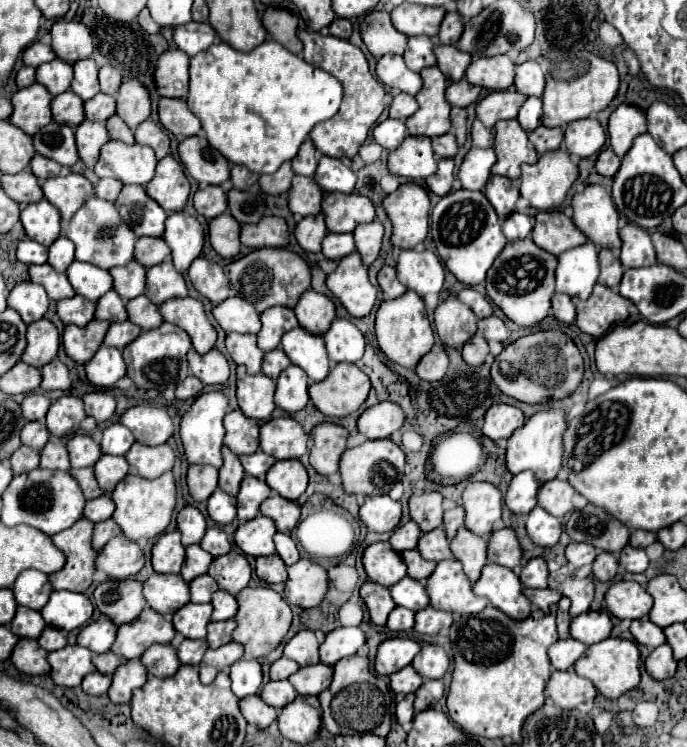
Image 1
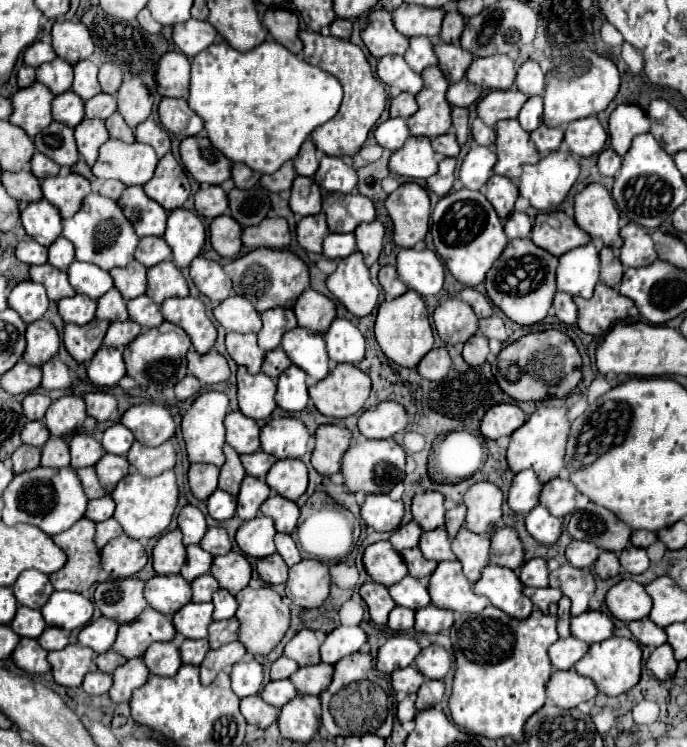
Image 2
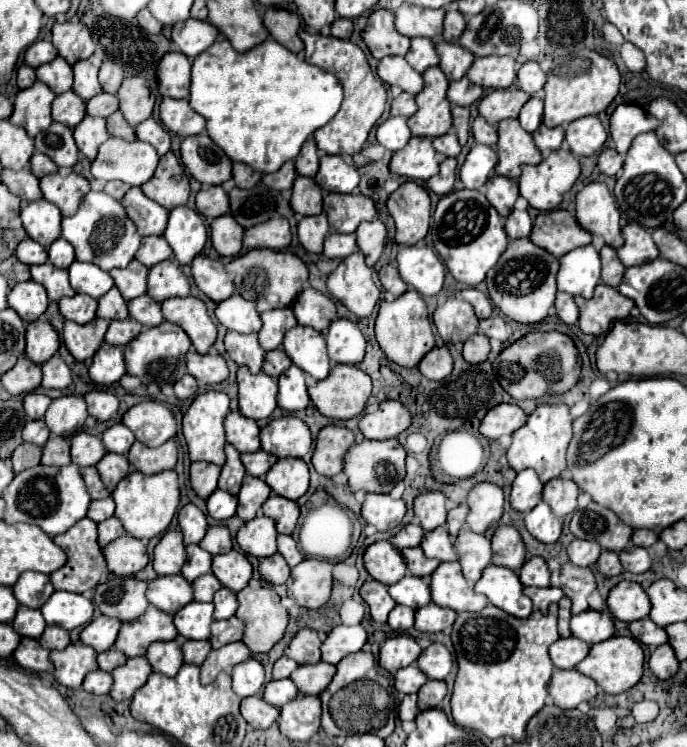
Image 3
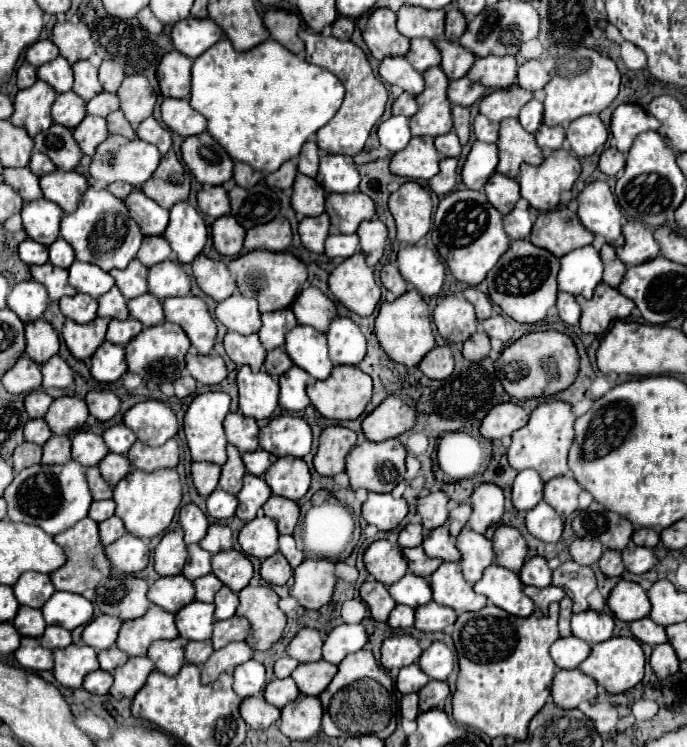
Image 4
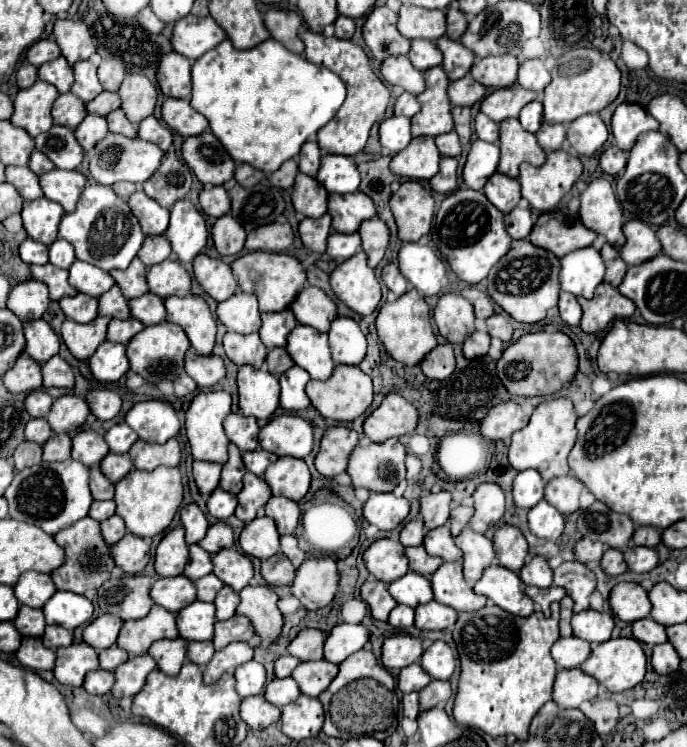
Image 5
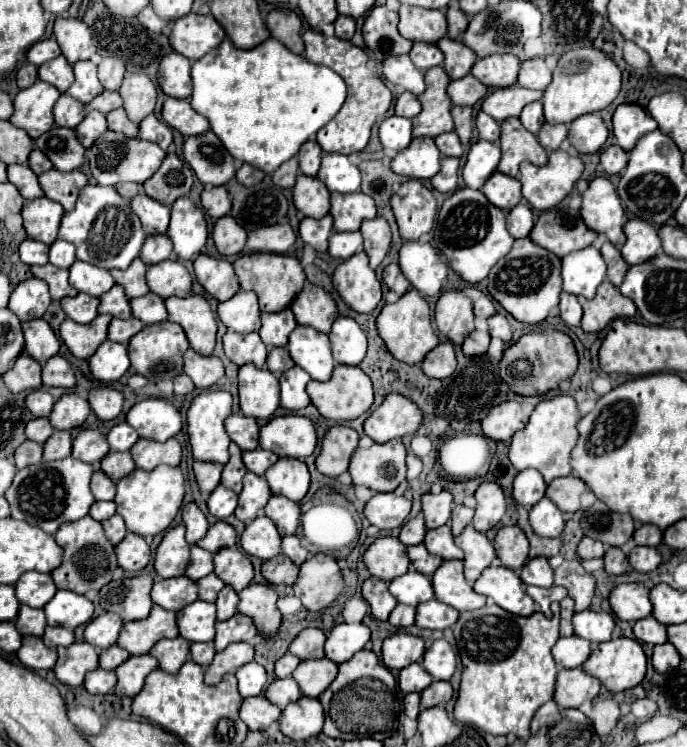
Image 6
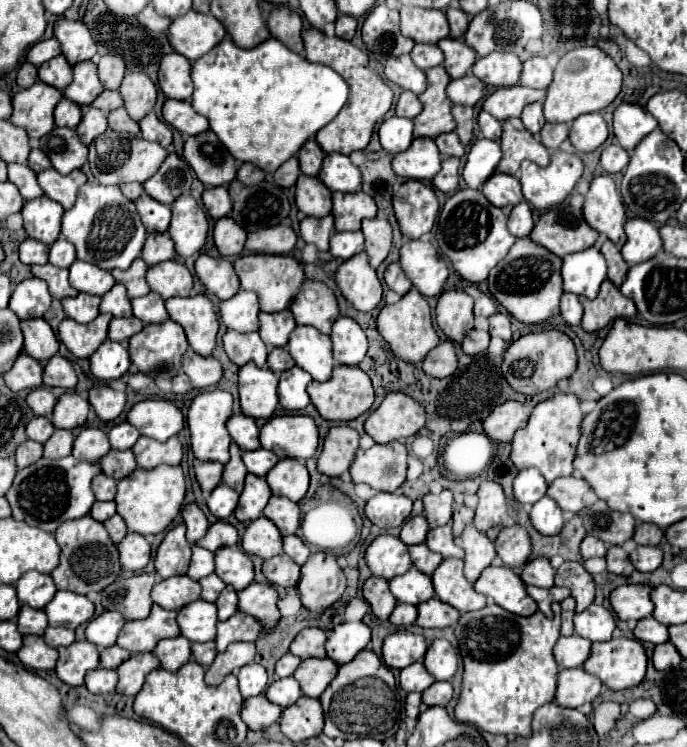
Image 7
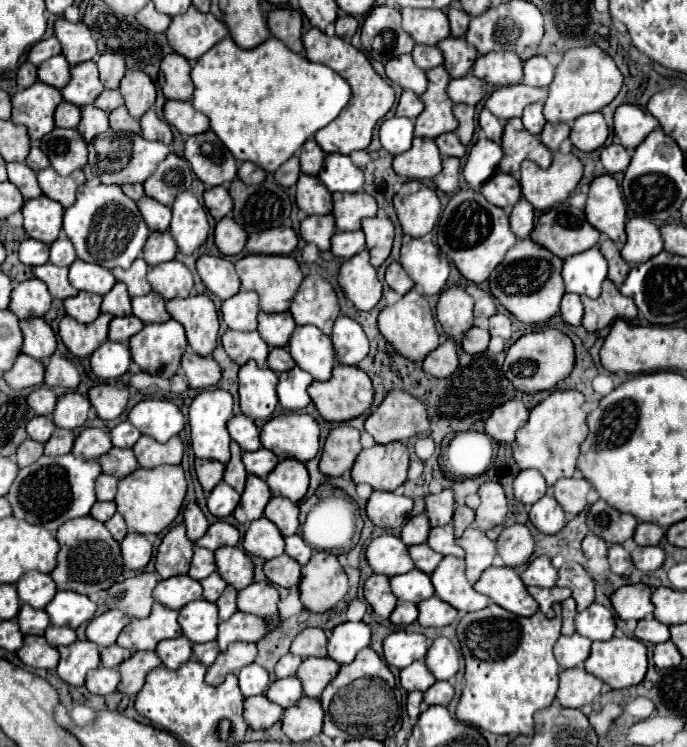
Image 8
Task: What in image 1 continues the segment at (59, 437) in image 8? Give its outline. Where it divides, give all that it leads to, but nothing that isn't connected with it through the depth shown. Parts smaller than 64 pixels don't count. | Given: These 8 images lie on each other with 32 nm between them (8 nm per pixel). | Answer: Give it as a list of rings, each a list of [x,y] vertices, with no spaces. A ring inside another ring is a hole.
[[[48,442],[40,452],[40,466],[44,466],[46,470],[70,470],[66,446]]]

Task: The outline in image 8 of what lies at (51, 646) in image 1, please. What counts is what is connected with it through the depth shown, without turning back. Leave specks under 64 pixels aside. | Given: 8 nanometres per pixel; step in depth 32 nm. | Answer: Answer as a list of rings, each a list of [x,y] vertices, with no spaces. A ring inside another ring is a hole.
[[[48,626],[44,638],[54,648],[70,646],[76,640],[76,632],[72,628],[66,628],[66,626]]]

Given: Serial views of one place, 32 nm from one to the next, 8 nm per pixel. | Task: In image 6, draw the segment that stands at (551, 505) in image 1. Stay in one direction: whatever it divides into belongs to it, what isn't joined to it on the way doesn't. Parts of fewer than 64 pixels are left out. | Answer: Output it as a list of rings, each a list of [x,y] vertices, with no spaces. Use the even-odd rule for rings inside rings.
[[[564,476],[556,478],[546,488],[546,498],[552,498],[556,506],[560,506],[560,512],[574,514],[580,510],[580,494],[586,490],[586,484],[576,476]]]

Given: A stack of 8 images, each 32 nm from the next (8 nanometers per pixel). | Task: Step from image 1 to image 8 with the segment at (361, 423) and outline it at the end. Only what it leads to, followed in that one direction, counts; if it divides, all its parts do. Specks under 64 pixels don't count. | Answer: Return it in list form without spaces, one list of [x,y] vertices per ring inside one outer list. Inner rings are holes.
[[[392,390],[366,418],[364,428],[376,444],[408,440],[428,432],[428,412],[418,398],[406,394],[404,390]]]

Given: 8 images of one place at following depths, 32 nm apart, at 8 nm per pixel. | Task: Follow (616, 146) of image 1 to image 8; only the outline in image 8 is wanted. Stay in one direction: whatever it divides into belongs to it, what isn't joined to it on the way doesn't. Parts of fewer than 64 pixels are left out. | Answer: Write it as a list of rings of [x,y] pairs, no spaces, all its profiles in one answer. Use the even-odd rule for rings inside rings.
[[[622,104],[614,112],[614,134],[630,152],[656,128],[656,118],[646,108],[640,108],[636,104]]]

